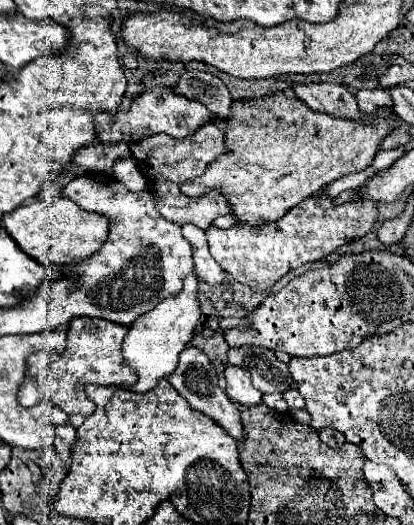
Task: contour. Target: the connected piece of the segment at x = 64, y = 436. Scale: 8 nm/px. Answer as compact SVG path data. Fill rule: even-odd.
M60 425L56 427L56 437L54 437L54 449L58 451L62 461L68 461L72 455L72 447L76 443L76 429L72 425Z

